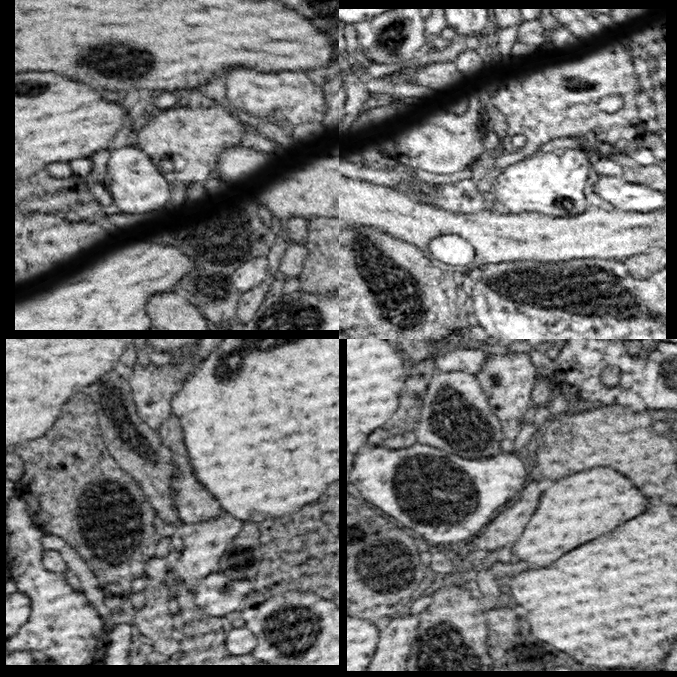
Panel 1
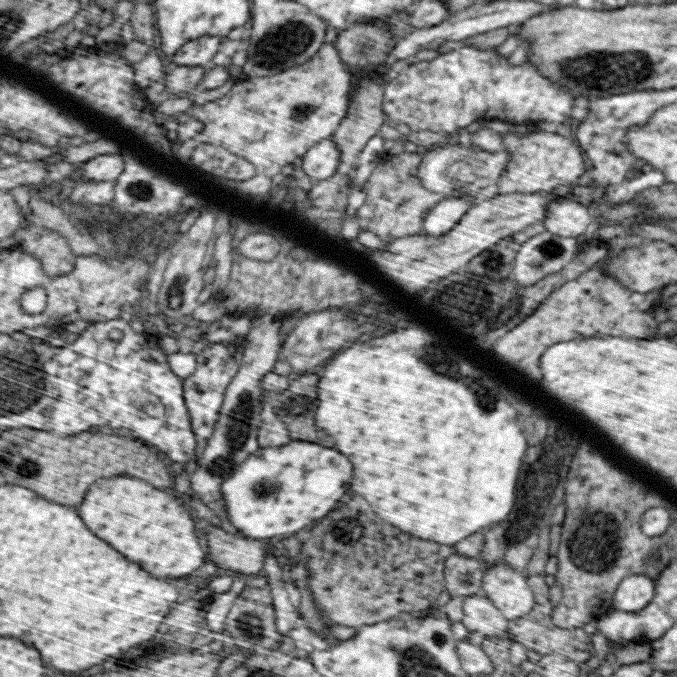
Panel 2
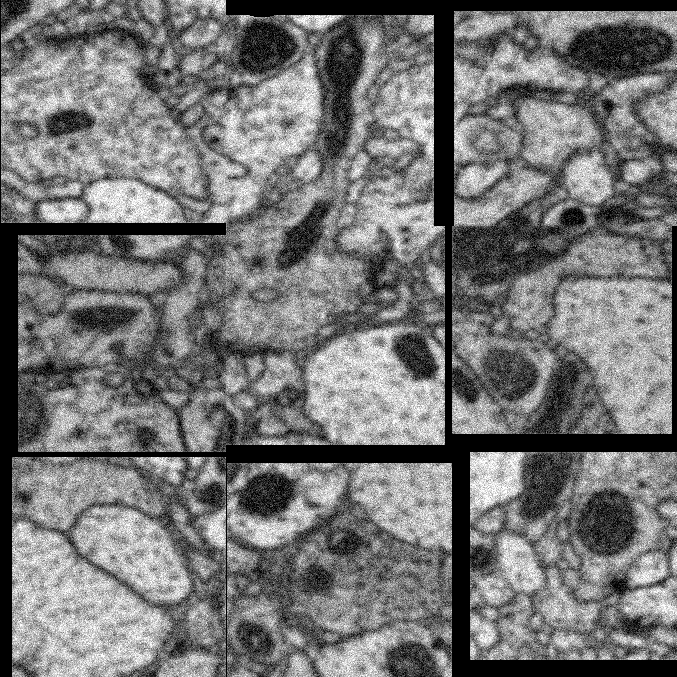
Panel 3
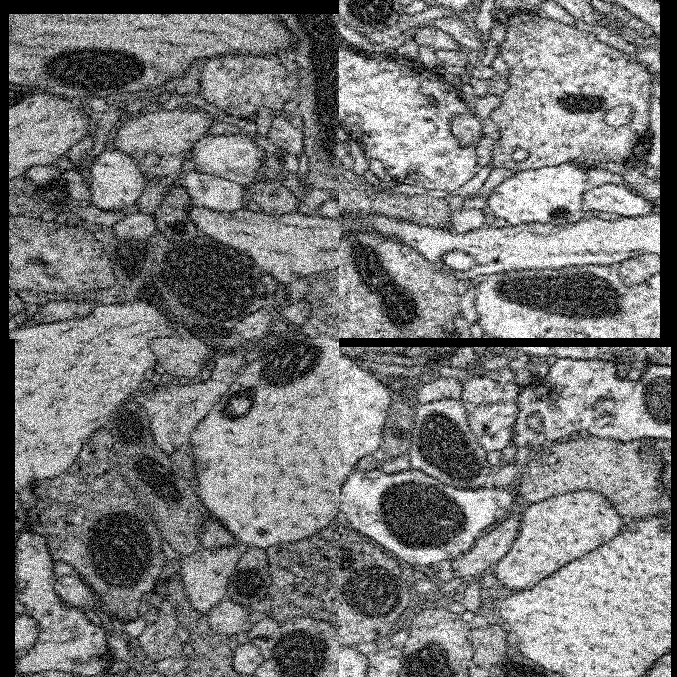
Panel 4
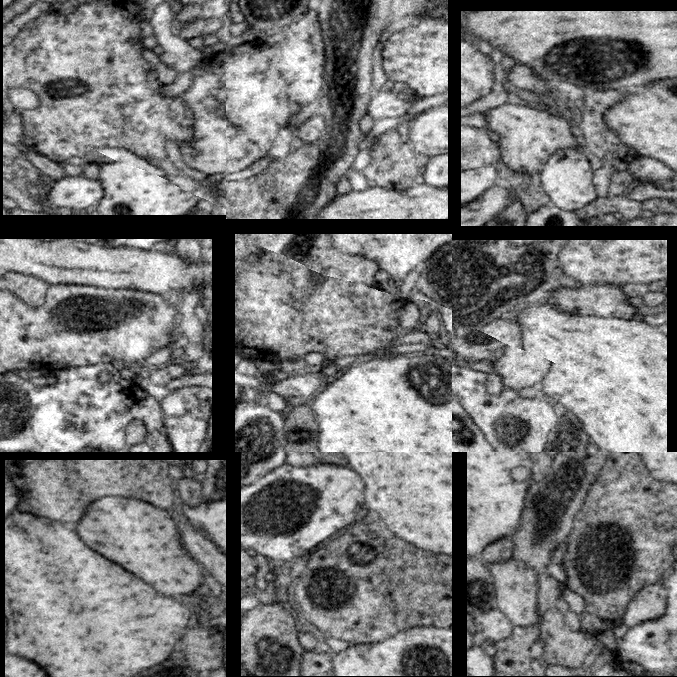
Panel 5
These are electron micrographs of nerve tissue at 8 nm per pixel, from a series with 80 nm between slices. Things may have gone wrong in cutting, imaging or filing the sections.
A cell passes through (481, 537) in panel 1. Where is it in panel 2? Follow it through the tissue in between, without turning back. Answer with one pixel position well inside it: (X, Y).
(235, 555)

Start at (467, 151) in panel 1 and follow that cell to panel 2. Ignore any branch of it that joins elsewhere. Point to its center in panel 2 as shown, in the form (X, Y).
(278, 120)

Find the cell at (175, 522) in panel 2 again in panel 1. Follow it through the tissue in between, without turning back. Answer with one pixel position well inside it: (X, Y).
(574, 510)

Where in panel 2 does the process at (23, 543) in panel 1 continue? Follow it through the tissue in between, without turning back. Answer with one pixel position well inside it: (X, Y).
(672, 584)

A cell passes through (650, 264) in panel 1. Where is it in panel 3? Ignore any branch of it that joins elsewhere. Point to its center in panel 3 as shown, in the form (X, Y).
(48, 298)

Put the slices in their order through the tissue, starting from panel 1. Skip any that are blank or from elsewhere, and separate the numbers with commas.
1, 4, 5, 3, 2

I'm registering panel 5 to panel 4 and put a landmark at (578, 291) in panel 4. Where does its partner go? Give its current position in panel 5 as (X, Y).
(80, 311)

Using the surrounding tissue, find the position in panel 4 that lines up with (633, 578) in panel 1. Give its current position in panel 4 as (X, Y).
(621, 596)

